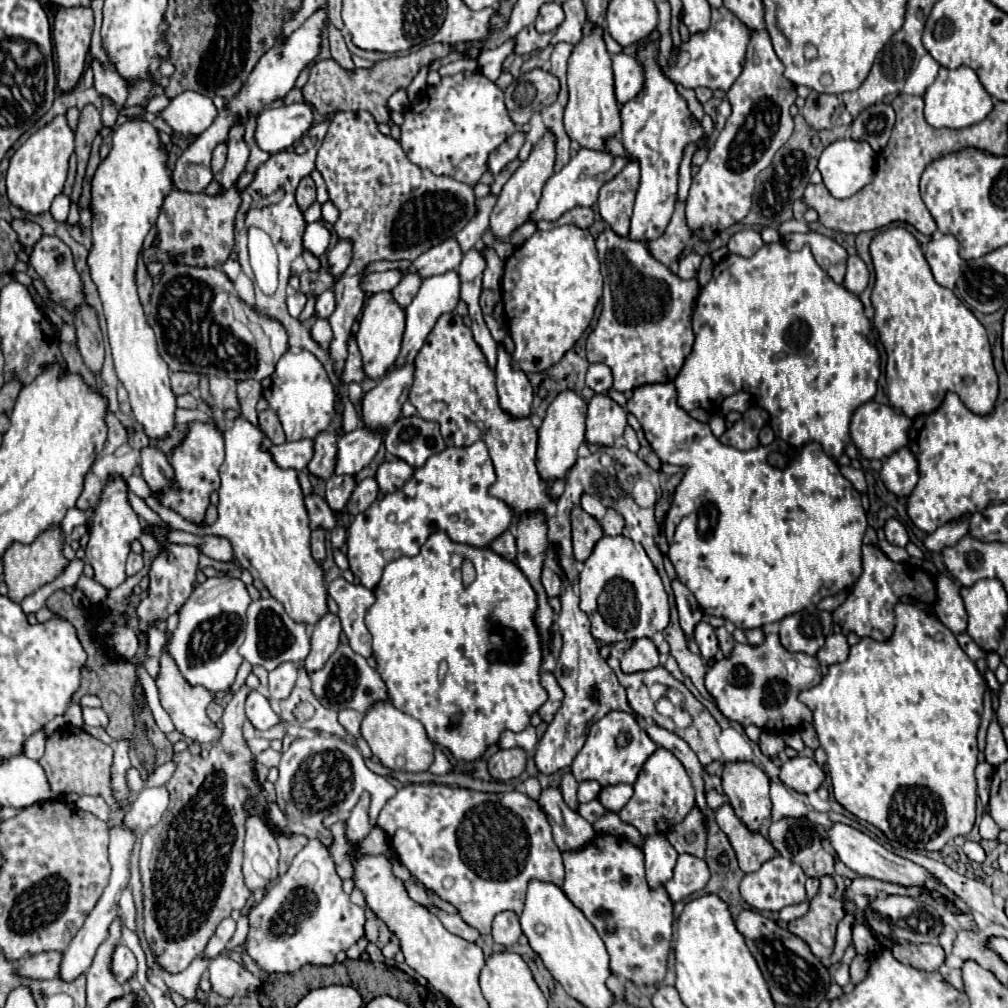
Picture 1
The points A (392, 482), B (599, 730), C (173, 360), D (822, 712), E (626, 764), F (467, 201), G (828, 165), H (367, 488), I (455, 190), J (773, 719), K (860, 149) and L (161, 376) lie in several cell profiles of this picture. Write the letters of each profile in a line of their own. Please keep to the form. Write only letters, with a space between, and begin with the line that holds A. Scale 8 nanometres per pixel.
A
B E
C
D
F I
G K
H
J
L

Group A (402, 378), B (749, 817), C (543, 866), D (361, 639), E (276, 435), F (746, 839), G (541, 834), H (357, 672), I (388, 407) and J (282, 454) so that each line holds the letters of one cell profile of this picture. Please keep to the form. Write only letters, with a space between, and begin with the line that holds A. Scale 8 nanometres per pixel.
A I
B
C G
D
E
F
H
J

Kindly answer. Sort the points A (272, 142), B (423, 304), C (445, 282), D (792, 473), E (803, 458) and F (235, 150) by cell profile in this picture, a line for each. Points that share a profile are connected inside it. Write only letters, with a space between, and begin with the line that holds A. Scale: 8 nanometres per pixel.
A
B C
D E
F

